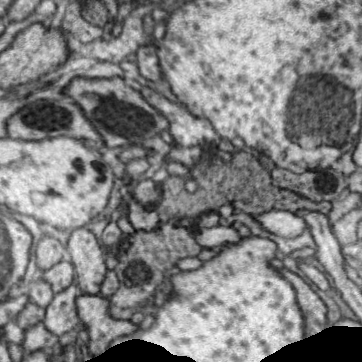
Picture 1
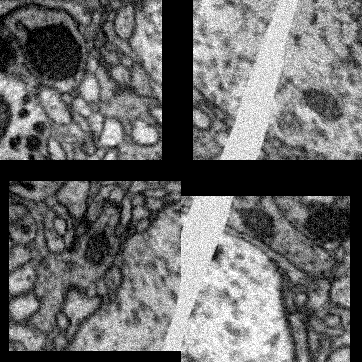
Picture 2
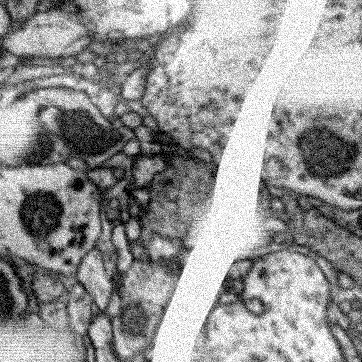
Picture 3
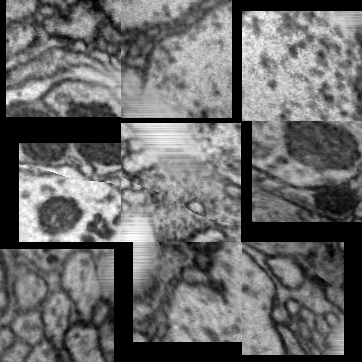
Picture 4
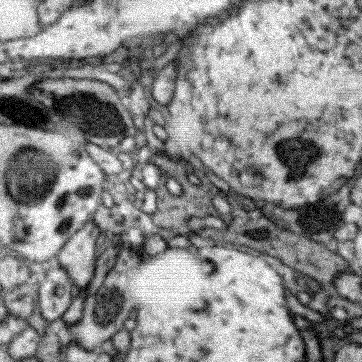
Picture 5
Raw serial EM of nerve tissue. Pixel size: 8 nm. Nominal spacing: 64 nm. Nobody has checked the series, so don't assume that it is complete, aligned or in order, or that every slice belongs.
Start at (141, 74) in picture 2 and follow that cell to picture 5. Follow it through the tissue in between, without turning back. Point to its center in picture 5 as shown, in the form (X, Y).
(172, 148)

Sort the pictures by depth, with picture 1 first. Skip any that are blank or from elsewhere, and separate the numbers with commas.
1, 4, 3, 5, 2

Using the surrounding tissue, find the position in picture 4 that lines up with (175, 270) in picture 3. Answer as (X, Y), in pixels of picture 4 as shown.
(182, 249)

